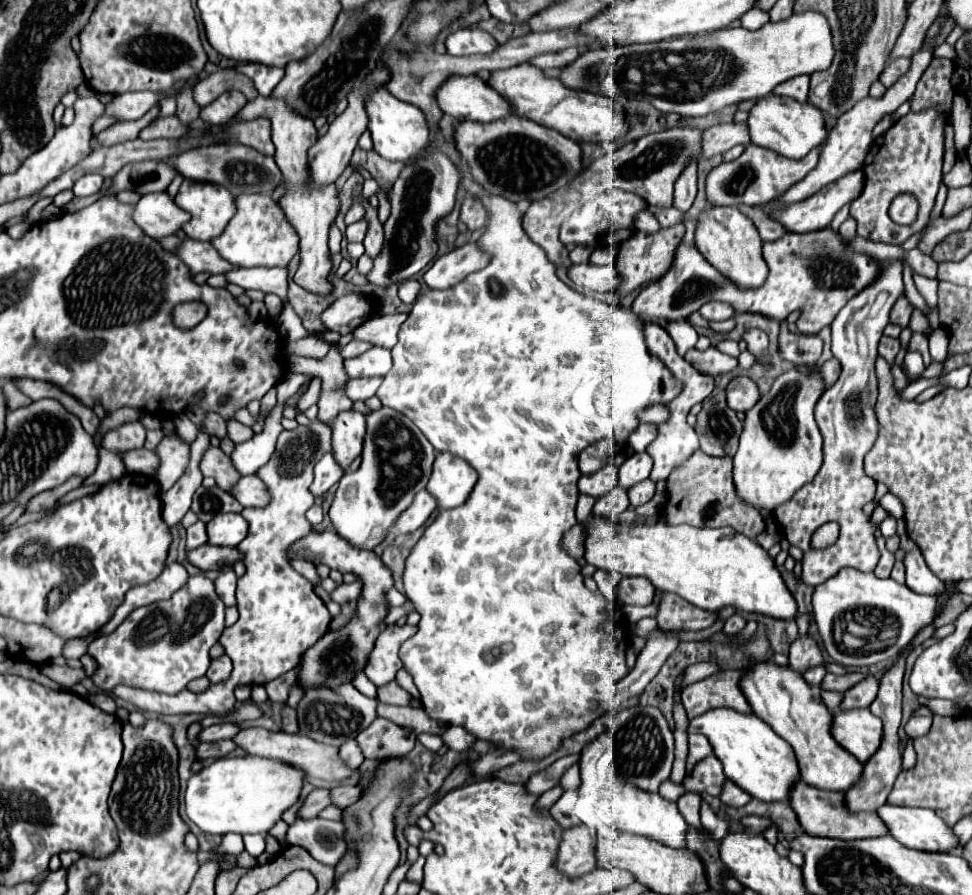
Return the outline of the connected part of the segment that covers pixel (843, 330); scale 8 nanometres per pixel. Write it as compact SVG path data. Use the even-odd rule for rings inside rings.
M892 261L892 263L886 263L880 277L870 285L866 287L862 293L858 293L856 297L852 297L846 307L840 309L838 317L834 319L834 323L830 325L832 327L832 353L838 361L842 361L842 373L838 377L838 381L826 389L822 393L822 397L818 399L816 403L816 423L820 425L820 431L822 431L822 437L824 437L824 463L818 471L818 475L814 477L812 483L804 485L800 491L794 493L794 497L782 505L778 505L774 509L774 519L778 521L778 527L782 525L780 533L784 533L784 537L800 547L804 551L804 557L802 557L802 583L806 585L816 587L820 583L824 583L828 577L834 576L838 573L838 569L844 569L844 567L854 567L862 573L872 573L874 567L878 565L878 559L880 559L880 551L878 551L878 545L876 545L876 535L878 535L878 529L880 525L876 525L864 511L862 507L874 499L874 493L876 493L876 481L870 479L866 473L864 473L864 457L866 453L872 449L876 437L878 437L878 419L876 419L876 413L874 413L874 403L876 403L876 397L878 397L878 387L876 387L876 371L874 371L874 361L878 357L876 353L876 347L878 347L878 341L882 337L882 331L884 327L888 325L888 313L894 305L894 301L902 295L904 291L904 285L902 285L902 263L900 261ZM828 521L836 521L840 525L840 535L836 539L834 545L830 547L824 547L824 549L812 549L810 547L810 541L812 541L812 535L814 531L828 523Z

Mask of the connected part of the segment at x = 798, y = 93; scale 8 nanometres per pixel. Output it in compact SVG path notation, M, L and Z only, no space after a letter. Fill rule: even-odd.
M794 77L794 81L784 81L782 85L778 85L778 89L774 89L774 95L790 97L804 103L808 99L808 83L810 77Z

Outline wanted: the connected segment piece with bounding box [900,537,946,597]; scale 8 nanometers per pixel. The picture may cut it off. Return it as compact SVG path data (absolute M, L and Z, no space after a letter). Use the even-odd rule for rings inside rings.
M902 537L900 547L906 551L906 587L910 587L914 593L928 593L928 595L946 595L946 585L926 569L926 561L922 561L922 553L914 541L908 537Z

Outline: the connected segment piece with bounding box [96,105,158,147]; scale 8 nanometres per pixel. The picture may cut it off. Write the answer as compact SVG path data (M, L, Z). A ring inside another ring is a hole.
M158 105L152 107L144 117L140 117L140 119L136 119L136 121L122 121L122 123L116 123L116 125L104 129L102 133L96 135L96 141L98 141L98 145L102 145L102 147L110 147L110 145L118 145L118 143L136 139L138 133L140 133L150 121L156 119L156 115L158 115Z

